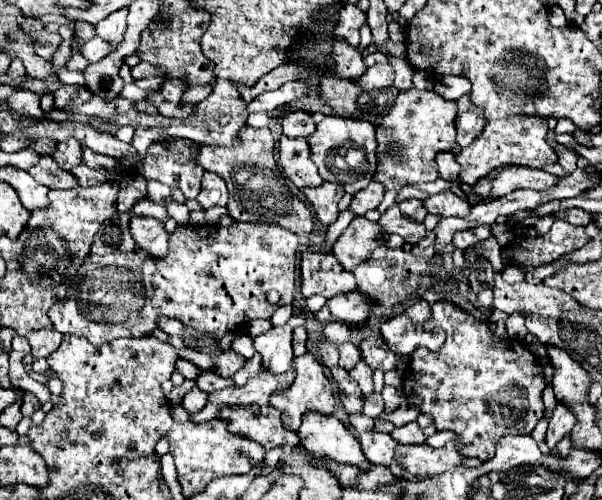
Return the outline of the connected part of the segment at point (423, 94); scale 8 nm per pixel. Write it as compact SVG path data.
M400 91L376 127L378 167L374 179L386 185L386 191L400 191L404 185L434 181L438 177L434 157L442 151L452 151L456 145L456 111L456 101L448 101L434 91Z

